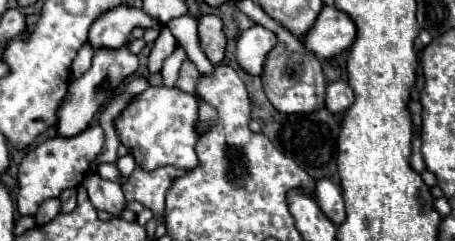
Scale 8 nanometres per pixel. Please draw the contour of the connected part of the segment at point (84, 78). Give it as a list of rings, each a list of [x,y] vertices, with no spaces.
[[[126,46],[118,48],[118,50],[108,50],[108,48],[100,48],[94,52],[92,58],[92,66],[88,72],[84,72],[80,78],[72,80],[68,86],[68,92],[56,112],[56,134],[60,138],[72,138],[76,134],[80,134],[82,130],[88,128],[90,120],[94,118],[94,114],[100,110],[100,106],[112,96],[112,92],[124,82],[124,78],[128,78],[130,74],[134,74],[138,68],[138,58],[136,54],[128,52]]]

